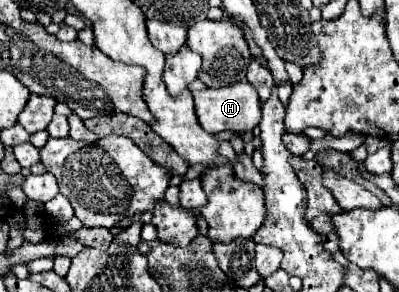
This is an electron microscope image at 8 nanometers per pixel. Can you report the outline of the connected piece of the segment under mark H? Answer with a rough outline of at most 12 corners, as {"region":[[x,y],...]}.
{"region":[[248,82],[194,92],[210,134],[252,130],[262,116]]}

